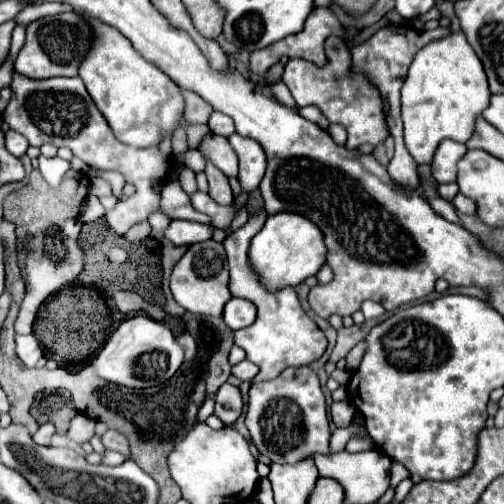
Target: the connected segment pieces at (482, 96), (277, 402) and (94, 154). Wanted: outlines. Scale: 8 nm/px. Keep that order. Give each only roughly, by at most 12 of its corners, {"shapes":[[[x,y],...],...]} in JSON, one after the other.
{"shapes":[[[463,32],[411,62],[401,90],[405,146],[431,164],[467,142],[489,106]],[[317,374],[249,388],[245,426],[271,462],[329,452]],[[13,74],[3,120],[67,146],[135,194],[105,214],[123,236],[161,212],[171,156],[113,136],[81,78]]]}

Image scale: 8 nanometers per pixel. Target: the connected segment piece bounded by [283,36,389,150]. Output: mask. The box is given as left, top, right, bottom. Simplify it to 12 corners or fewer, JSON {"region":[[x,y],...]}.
{"region":[[343,38],[327,66],[291,58],[283,72],[297,108],[317,106],[347,130],[345,146],[383,144],[383,98],[351,72]]}

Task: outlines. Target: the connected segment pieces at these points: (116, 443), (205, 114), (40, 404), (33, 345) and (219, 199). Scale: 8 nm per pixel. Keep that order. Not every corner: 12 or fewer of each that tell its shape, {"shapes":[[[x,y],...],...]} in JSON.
{"shapes":[[[107,430],[103,446],[129,458],[129,442],[121,432]],[[183,90],[183,116],[207,124],[213,106],[199,94]],[[41,394],[31,416],[65,434],[77,414],[63,394]],[[33,334],[17,336],[17,356],[33,368],[43,356]],[[211,162],[205,166],[209,196],[229,206],[233,192],[227,176]]]}

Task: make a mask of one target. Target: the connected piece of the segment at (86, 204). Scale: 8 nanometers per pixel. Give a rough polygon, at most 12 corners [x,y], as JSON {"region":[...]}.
{"region":[[93,194],[83,200],[79,220],[93,222],[105,214]]}

